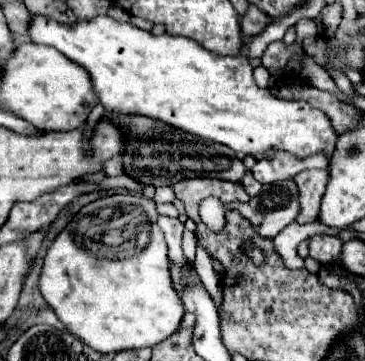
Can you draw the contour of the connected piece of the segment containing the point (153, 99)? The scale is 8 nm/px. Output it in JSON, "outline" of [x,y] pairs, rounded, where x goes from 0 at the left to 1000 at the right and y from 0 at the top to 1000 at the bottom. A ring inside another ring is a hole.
{"outline":[[[93,44],[82,111],[164,139],[241,194],[258,255],[290,310],[400,316],[477,355],[630,404],[663,432],[701,438],[734,416],[778,416],[833,443],[888,421],[910,438],[926,371],[904,327],[844,283],[773,277],[734,244],[707,244],[674,155],[630,161],[564,144],[504,100],[422,100],[351,61],[268,44],[247,61],[170,72],[121,44]]]}

